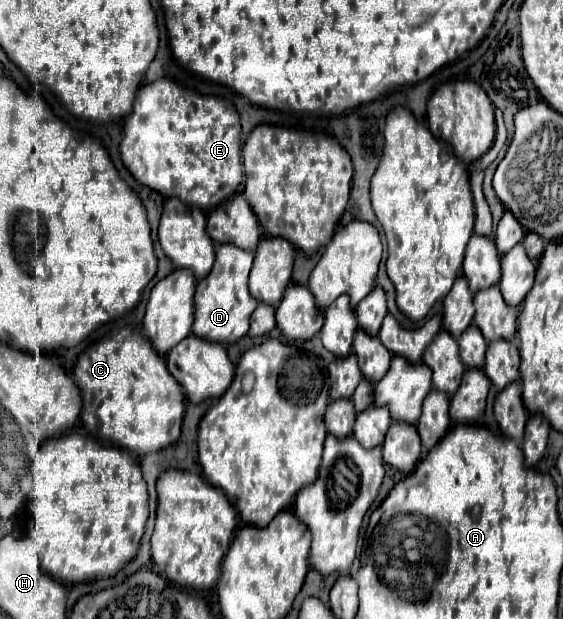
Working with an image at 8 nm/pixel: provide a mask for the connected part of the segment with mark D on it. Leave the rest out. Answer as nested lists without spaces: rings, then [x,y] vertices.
[[[234,243],[216,245],[216,261],[212,271],[198,281],[194,297],[194,325],[192,333],[204,339],[216,339],[218,343],[230,345],[248,333],[248,321],[258,307],[258,301],[250,297],[248,275],[252,269],[254,255],[236,247]]]

